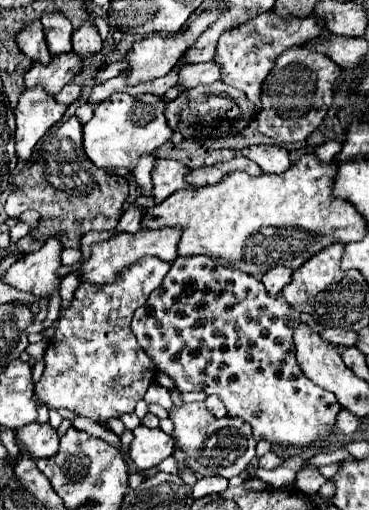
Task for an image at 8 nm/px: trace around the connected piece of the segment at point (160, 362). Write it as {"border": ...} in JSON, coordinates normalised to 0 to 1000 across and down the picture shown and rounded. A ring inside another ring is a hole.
{"border":[[[553,498],[477,506],[444,553],[407,576],[401,592],[369,608],[358,651],[423,722],[455,733],[488,769],[596,776],[618,812],[661,820],[683,835],[688,859],[732,863],[743,882],[813,886],[829,878],[878,878],[900,855],[921,792],[900,788],[894,769],[818,733],[797,702],[791,604],[770,588],[737,584],[688,541],[596,522]]]}

